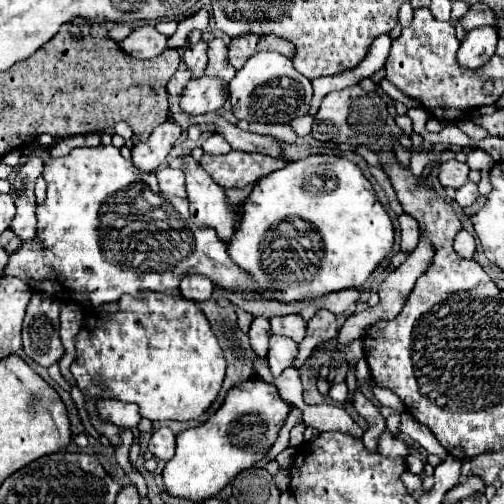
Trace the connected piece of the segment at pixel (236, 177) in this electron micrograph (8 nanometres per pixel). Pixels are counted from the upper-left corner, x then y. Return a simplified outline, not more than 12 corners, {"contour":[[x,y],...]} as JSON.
{"contour":[[204,153],[200,165],[220,187],[246,187],[284,159],[262,153]]}

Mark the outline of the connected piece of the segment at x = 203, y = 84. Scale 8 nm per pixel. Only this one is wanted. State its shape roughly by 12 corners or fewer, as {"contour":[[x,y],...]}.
{"contour":[[192,79],[180,95],[188,115],[218,111],[228,93],[220,79]]}

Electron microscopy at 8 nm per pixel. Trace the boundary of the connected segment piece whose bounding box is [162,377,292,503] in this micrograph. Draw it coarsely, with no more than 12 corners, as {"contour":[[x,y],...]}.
{"contour":[[258,377],[176,435],[162,473],[200,503],[264,459],[292,405]]}

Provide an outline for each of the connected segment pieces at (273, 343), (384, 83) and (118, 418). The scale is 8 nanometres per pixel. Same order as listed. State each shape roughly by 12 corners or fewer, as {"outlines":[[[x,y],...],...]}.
{"outlines":[[[270,337],[268,363],[278,377],[296,357],[296,343]],[[388,79],[379,82],[388,97],[396,103],[410,107],[422,107],[420,101],[404,95]],[[114,399],[96,401],[100,421],[136,427],[136,405]]]}

